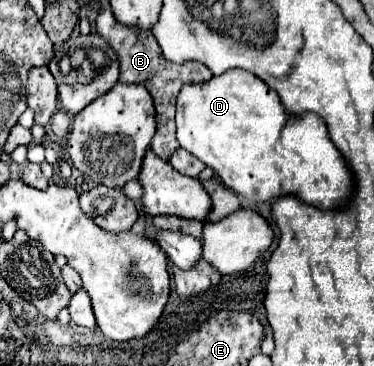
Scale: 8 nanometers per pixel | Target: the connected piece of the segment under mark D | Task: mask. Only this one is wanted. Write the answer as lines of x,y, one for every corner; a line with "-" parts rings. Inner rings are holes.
234,68
206,82
184,84
176,100
176,126
176,138
180,146
204,162
208,168
212,168
222,178
226,188
250,200
272,202
284,192
294,194
306,204
314,204
316,208
330,210
346,204
346,200
352,196
350,170
328,138
324,120
320,120
316,114
304,114
300,118
290,116
280,104
278,94
266,86
264,80
242,68

